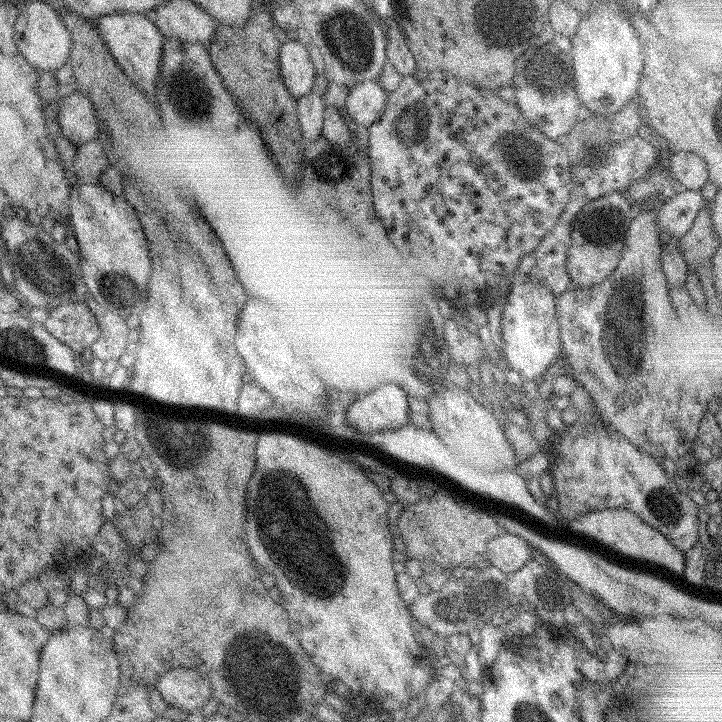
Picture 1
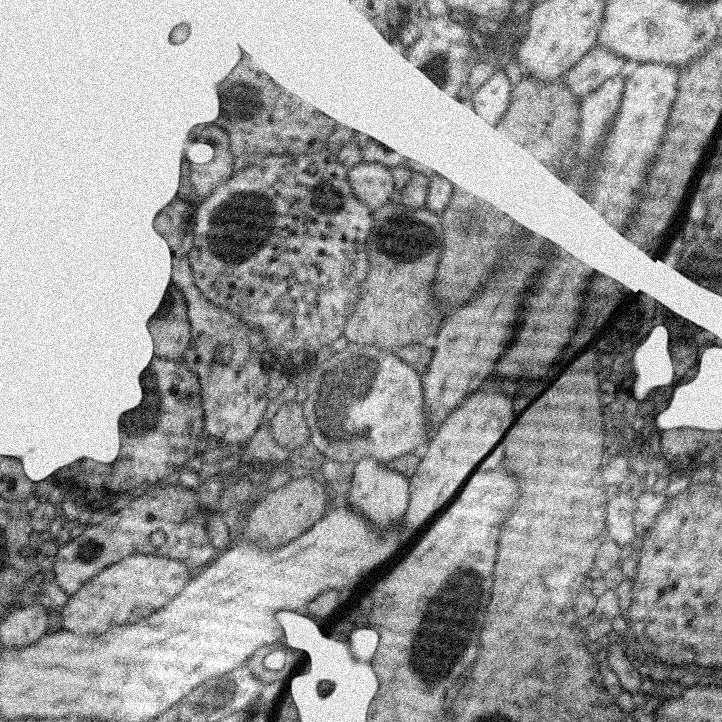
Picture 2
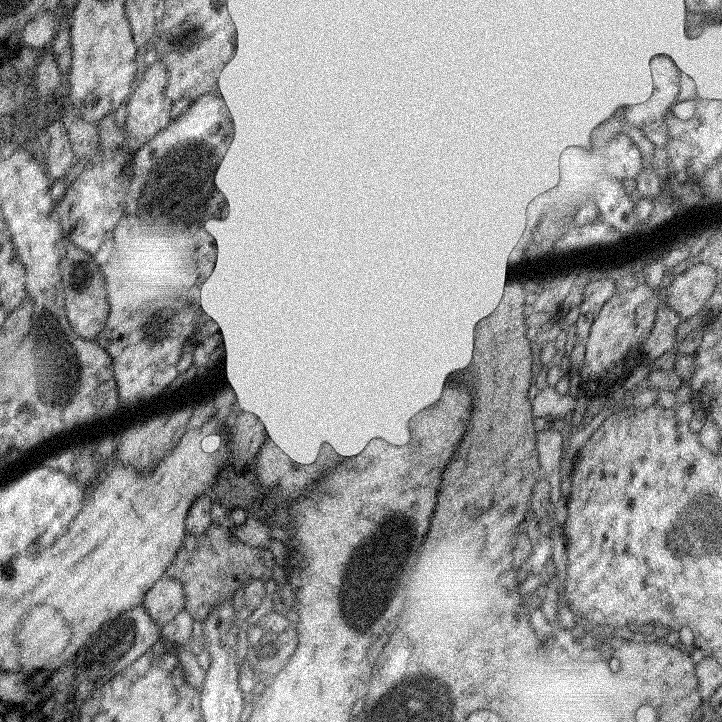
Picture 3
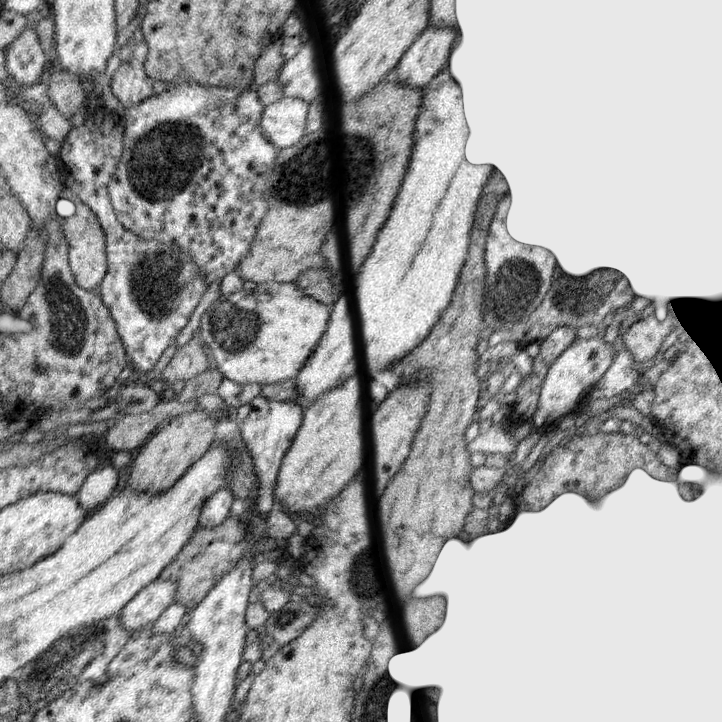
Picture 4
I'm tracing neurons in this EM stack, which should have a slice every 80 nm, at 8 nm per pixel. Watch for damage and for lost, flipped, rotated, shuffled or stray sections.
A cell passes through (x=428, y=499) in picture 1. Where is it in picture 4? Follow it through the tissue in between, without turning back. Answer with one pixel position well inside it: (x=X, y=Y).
(x=209, y=554)

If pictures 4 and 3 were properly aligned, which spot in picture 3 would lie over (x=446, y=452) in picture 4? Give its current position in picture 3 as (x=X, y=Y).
(x=509, y=415)

